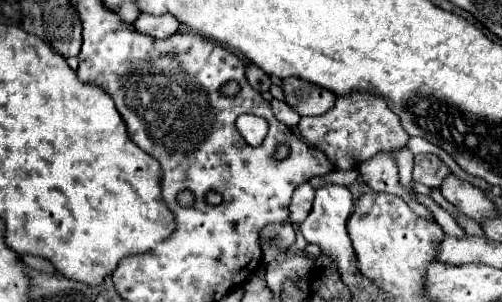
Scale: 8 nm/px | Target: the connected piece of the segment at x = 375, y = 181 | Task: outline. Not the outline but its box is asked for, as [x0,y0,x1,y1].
[357,151,433,217]

